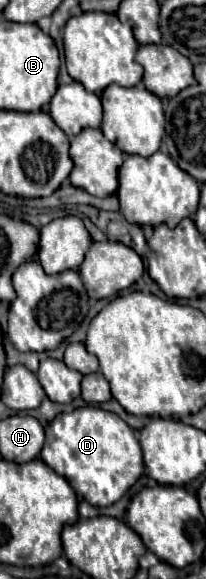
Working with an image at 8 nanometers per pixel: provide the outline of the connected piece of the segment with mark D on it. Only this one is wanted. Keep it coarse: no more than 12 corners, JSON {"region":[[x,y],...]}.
{"region":[[99,407],[45,427],[41,459],[109,507],[143,475],[135,431]]}

